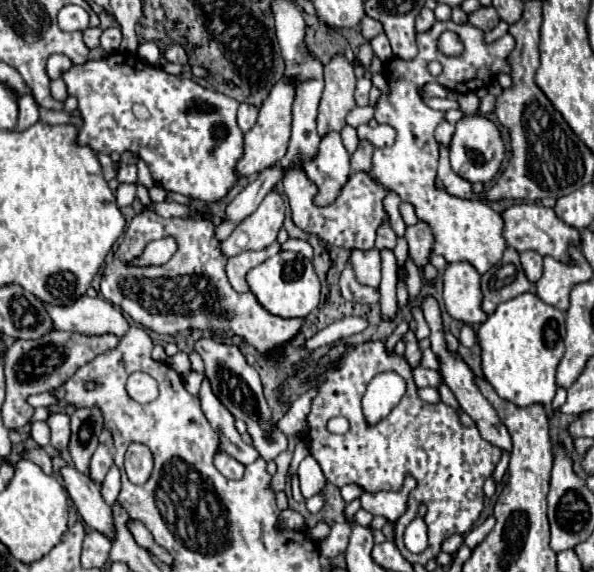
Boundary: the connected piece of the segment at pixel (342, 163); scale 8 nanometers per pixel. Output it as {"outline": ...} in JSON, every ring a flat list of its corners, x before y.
{"outline":[[327,134,325,138,321,138,317,158,305,162,303,168,319,188,313,202,317,206,333,204,351,174,349,152,345,150,341,136]]}

